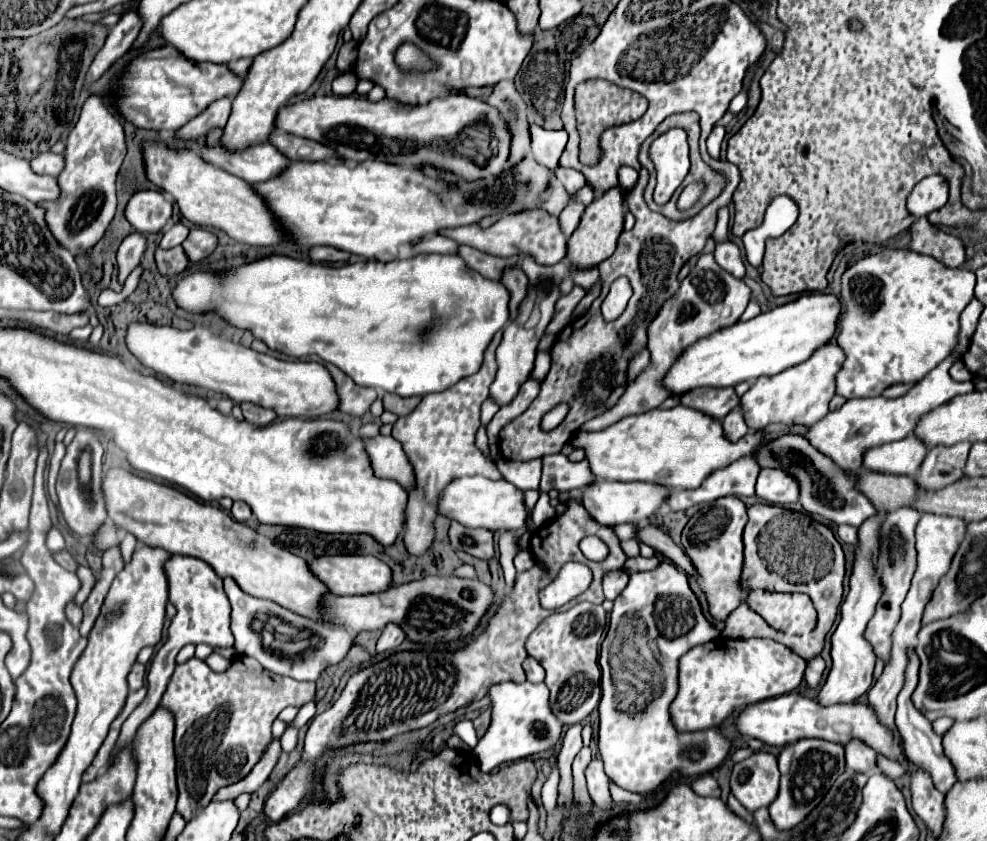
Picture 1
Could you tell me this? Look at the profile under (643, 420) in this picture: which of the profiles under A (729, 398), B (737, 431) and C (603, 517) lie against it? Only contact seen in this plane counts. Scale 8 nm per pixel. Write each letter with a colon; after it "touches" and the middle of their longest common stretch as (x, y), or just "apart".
A: touches (700, 411)
B: touches (728, 439)
C: touches (634, 481)

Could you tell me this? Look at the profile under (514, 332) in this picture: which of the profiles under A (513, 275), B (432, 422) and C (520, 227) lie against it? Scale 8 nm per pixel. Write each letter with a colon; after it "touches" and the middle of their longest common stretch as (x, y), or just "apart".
A: touches (527, 291)
B: touches (495, 364)
C: touches (550, 264)

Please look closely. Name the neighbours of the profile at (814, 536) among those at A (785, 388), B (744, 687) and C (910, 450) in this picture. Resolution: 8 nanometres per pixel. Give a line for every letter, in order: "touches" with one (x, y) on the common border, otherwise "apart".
A: apart
B: touches (768, 639)
C: apart

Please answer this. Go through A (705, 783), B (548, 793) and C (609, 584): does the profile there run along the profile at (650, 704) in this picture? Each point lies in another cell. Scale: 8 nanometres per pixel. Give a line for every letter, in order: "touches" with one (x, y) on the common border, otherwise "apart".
A: touches (704, 773)
B: apart
C: touches (623, 589)

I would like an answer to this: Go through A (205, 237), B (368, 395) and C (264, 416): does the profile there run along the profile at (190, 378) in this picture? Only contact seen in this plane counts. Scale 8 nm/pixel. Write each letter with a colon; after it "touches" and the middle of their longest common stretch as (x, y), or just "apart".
A: apart
B: touches (335, 394)
C: touches (262, 407)

